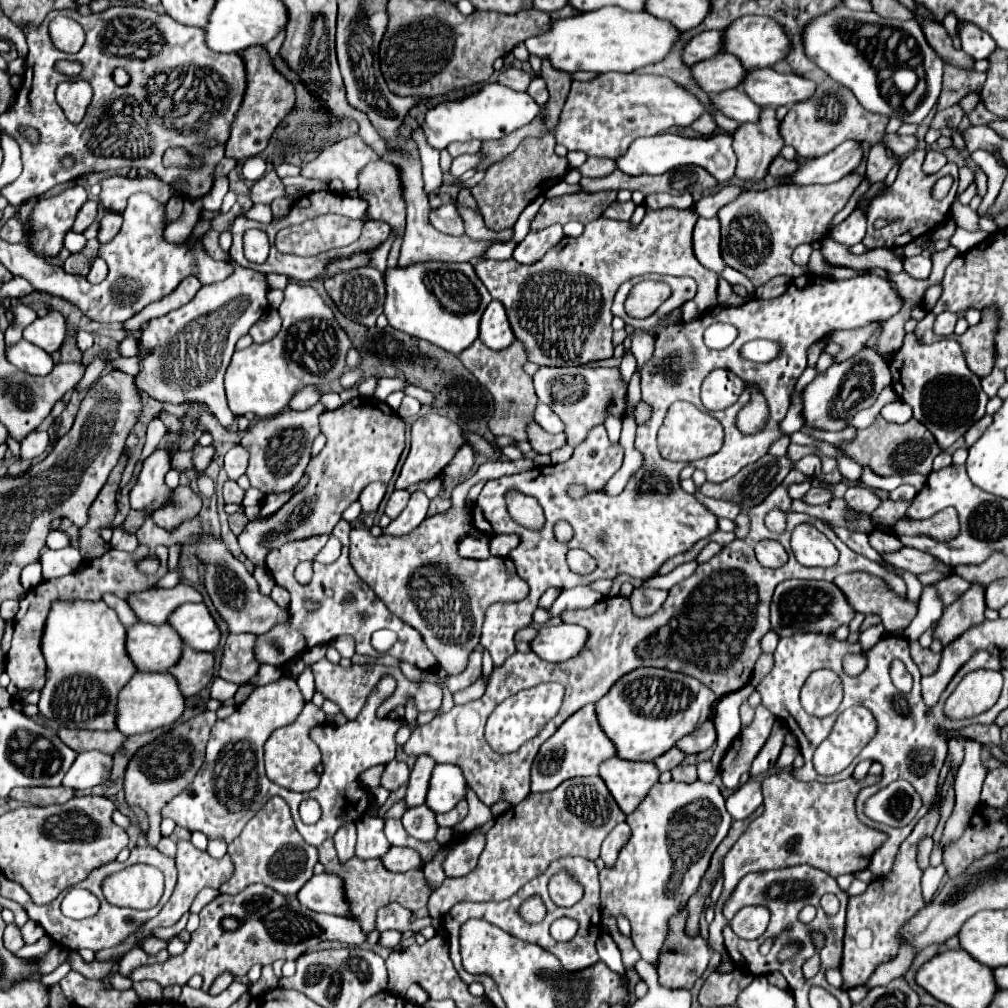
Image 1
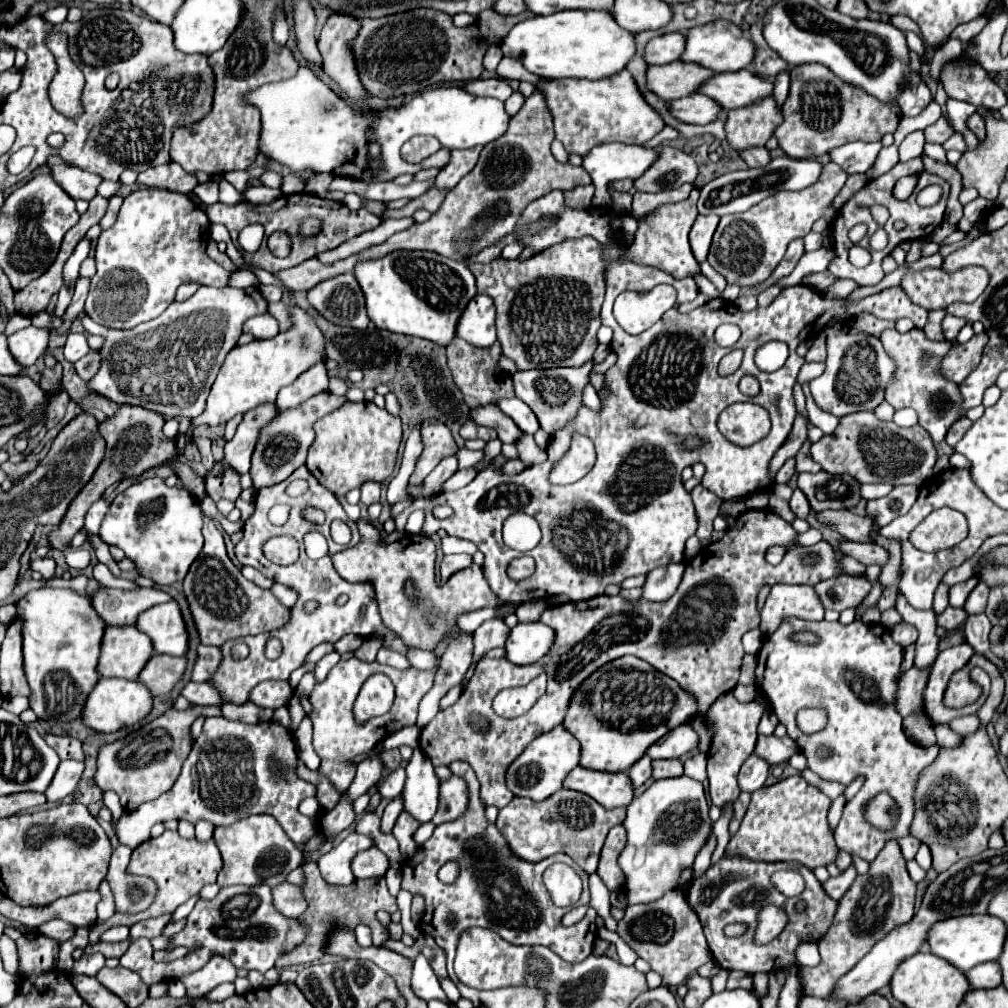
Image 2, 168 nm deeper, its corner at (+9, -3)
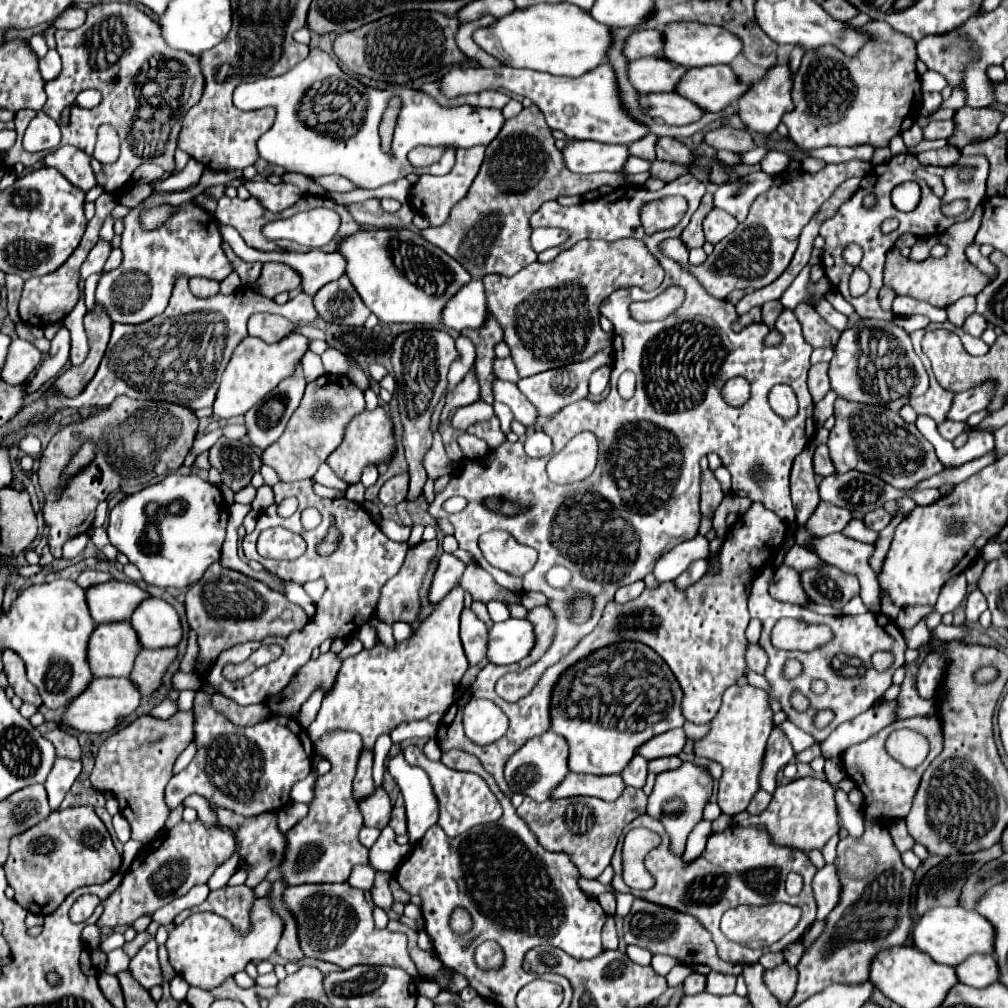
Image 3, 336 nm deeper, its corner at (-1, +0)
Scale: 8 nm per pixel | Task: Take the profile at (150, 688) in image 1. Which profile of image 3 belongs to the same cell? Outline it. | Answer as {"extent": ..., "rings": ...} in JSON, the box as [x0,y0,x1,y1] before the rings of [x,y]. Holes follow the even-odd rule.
{"extent":[61,679,141,733],"rings":[[[93,679],[87,689],[77,695],[71,703],[67,703],[63,715],[61,715],[61,725],[71,727],[81,733],[107,733],[111,731],[123,717],[133,713],[141,703],[141,695],[131,685],[129,679]]]}

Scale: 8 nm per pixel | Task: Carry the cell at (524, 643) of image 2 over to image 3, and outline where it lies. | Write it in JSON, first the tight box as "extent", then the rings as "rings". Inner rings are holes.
{"extent":[487,619,533,665],"rings":[[[507,619],[487,631],[487,661],[511,665],[523,659],[533,645],[533,629],[525,619]]]}

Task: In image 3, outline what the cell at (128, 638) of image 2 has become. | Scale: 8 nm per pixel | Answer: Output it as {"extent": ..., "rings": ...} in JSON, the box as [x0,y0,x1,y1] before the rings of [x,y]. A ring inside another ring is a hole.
{"extent":[87,621,141,677],"rings":[[[127,621],[115,623],[101,623],[89,637],[87,643],[87,663],[95,677],[129,677],[131,665],[135,663],[135,653],[141,649],[139,641],[135,639],[135,631]]]}

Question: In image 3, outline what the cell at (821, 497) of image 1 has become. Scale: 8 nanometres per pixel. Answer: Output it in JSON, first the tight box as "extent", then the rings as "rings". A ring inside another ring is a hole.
{"extent":[791,443,821,525],"rings":[[[813,443],[807,445],[807,449],[795,459],[793,463],[795,469],[791,471],[791,499],[795,507],[797,525],[803,525],[821,501],[813,473],[813,449],[815,449]]]}

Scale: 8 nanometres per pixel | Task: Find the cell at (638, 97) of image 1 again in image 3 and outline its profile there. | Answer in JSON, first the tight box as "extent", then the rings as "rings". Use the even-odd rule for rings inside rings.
{"extent":[439,63,649,145],"rings":[[[603,63],[581,77],[557,77],[549,73],[535,73],[533,69],[513,69],[507,65],[489,69],[489,67],[461,67],[453,65],[439,79],[439,89],[447,99],[455,99],[469,93],[481,93],[489,89],[505,89],[517,97],[529,97],[545,115],[545,121],[551,129],[561,129],[567,133],[567,139],[591,139],[599,143],[621,143],[631,145],[643,139],[649,131],[645,125],[633,121],[621,107],[615,73],[609,63]]]}

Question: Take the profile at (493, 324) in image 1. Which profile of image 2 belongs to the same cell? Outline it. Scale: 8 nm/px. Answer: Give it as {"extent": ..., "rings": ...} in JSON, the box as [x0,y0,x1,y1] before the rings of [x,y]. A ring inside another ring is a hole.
{"extent":[457,294,497,348],"rings":[[[477,294],[471,300],[457,324],[457,336],[477,348],[489,348],[497,340],[495,304],[489,296]]]}

